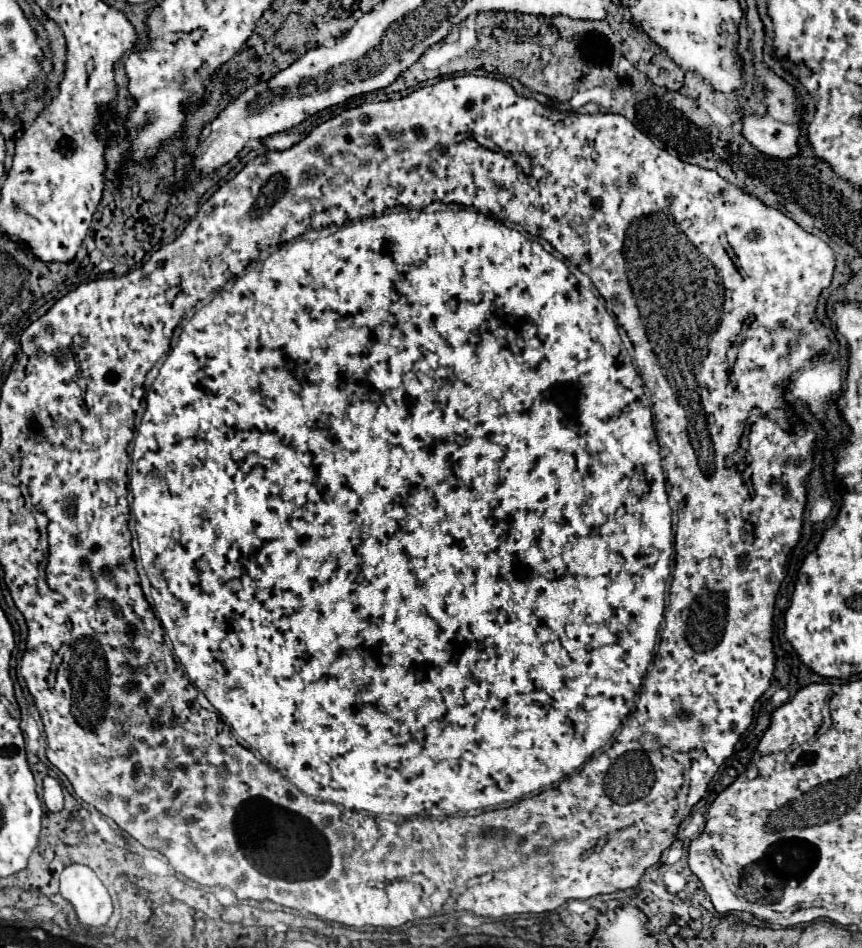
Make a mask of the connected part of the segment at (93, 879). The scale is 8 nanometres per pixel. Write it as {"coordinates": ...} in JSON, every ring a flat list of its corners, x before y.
{"coordinates":[[70,864,60,874,60,894,74,906,84,926,104,926,112,914,112,900,100,878,84,864]]}

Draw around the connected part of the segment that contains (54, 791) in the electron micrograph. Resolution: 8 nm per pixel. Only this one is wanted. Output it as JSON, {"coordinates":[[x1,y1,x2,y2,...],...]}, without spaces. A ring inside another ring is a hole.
{"coordinates":[[52,776,44,778,44,804,46,804,46,808,50,812,60,812,64,808,62,788,60,788,60,784]]}

